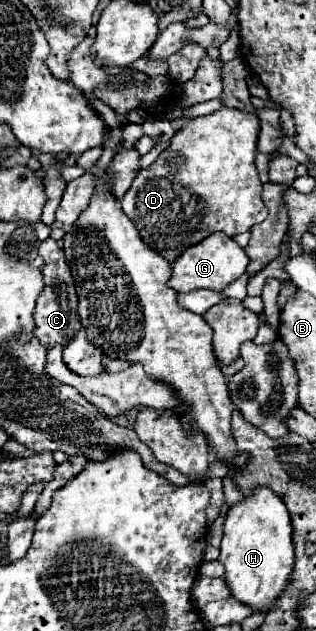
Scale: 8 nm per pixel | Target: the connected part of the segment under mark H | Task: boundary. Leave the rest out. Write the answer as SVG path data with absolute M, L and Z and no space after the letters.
M257 489L229 509L219 561L225 565L225 581L235 599L253 609L271 609L275 605L295 563L291 517L281 497L269 489Z

